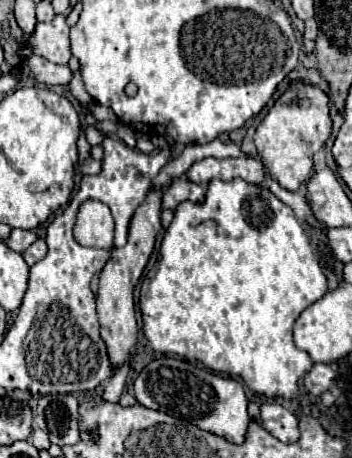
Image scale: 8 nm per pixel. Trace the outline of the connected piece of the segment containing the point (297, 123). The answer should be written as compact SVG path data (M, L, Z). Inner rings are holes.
M294 80L288 84L288 92L274 102L270 112L256 128L254 144L258 148L258 158L282 188L298 190L312 176L312 158L324 146L332 130L328 104L330 98L322 88Z

